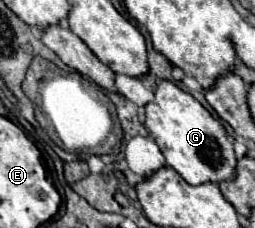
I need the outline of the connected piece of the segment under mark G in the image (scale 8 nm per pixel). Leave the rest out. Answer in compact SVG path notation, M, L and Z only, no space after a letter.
M161 80L157 84L155 100L145 106L143 124L149 136L157 142L167 166L177 170L185 182L197 186L203 182L223 182L235 178L237 160L233 152L233 138L207 108L171 80Z

